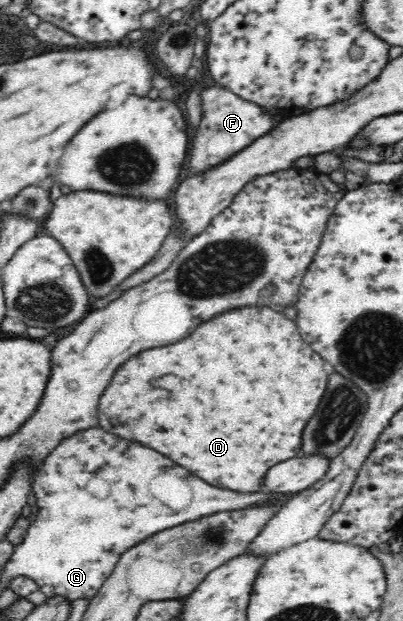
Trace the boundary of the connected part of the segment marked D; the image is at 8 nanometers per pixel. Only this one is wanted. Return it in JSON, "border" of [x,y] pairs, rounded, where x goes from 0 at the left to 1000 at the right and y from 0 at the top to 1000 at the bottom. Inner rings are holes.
{"border":[[[734,494],[710,496],[702,506],[672,496],[558,502],[439,554],[325,573],[285,597],[246,641],[241,684],[429,738],[524,783],[610,799],[653,792],[658,760],[747,728],[752,689],[782,667],[816,602],[826,602],[826,593],[752,551],[742,528],[722,519],[734,517]]]}

